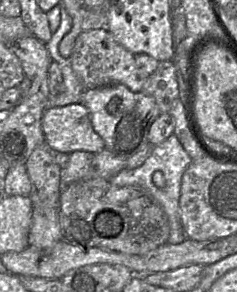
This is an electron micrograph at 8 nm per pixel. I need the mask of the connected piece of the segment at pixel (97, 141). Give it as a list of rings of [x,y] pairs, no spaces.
[[[81,103],[45,109],[42,116],[42,130],[48,146],[63,154],[75,151],[96,154],[105,149],[103,139],[93,129],[89,110]]]

